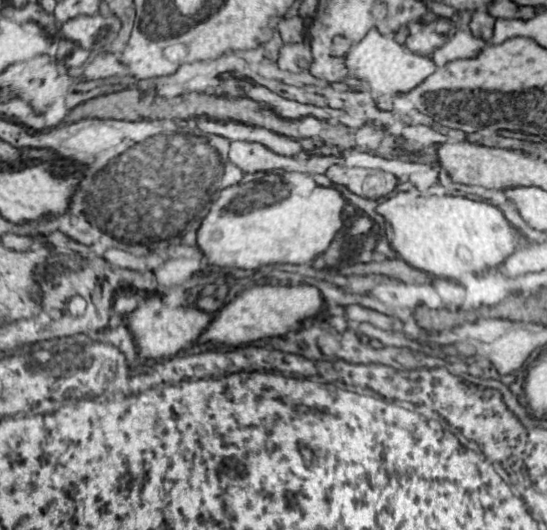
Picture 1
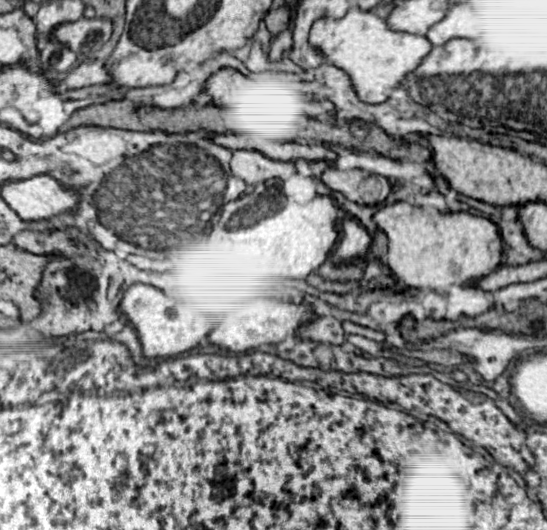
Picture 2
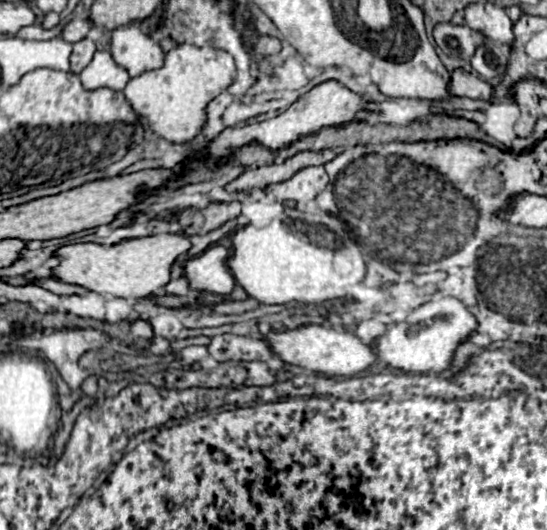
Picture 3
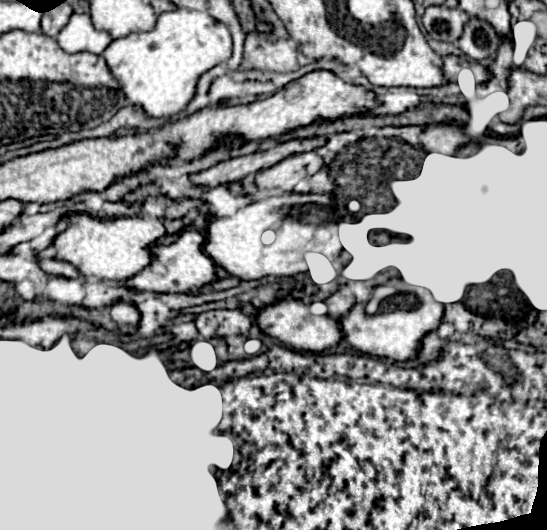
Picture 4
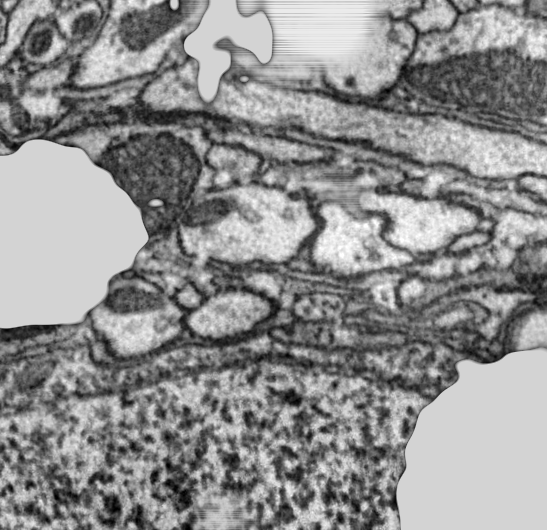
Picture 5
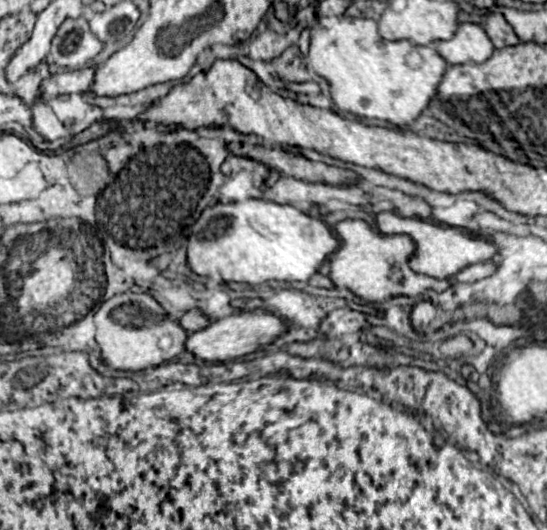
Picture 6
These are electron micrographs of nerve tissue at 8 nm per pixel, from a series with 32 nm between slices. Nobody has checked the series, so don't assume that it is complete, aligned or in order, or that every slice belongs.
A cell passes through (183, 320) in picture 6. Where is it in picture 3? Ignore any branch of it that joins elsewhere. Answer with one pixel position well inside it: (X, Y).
(370, 330)

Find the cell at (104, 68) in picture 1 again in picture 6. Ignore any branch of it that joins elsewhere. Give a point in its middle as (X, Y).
(68, 82)

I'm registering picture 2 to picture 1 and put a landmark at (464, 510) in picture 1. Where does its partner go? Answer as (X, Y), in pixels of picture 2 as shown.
(475, 512)

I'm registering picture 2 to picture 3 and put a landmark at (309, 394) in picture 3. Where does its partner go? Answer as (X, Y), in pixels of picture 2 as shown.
(260, 372)

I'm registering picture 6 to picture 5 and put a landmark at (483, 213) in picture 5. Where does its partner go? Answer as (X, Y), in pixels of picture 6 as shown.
(503, 244)

